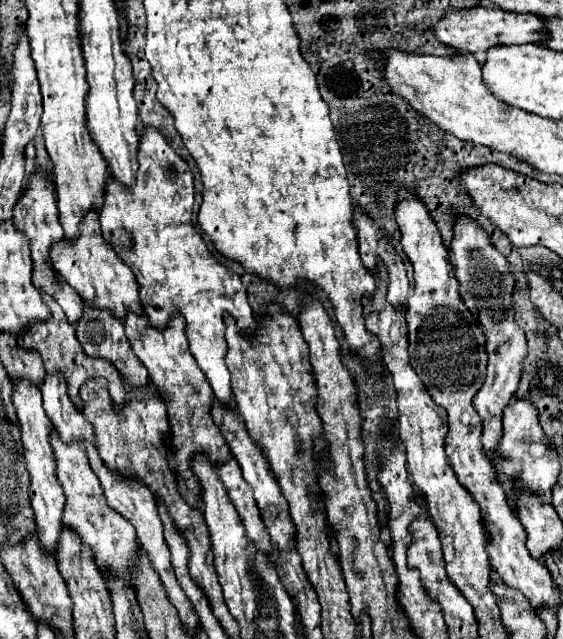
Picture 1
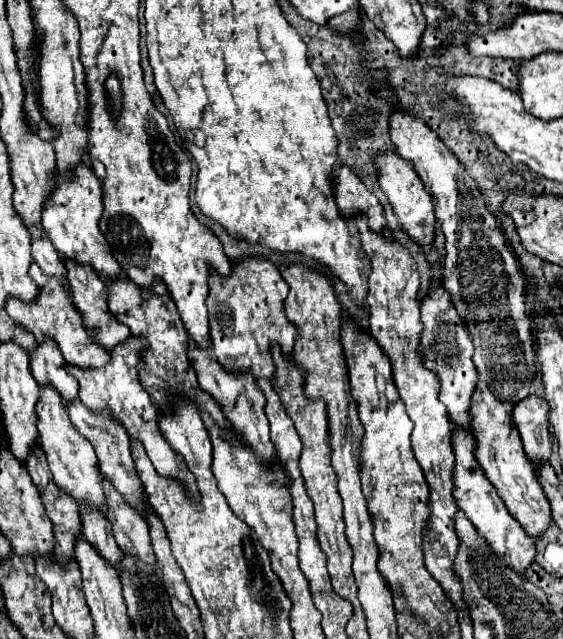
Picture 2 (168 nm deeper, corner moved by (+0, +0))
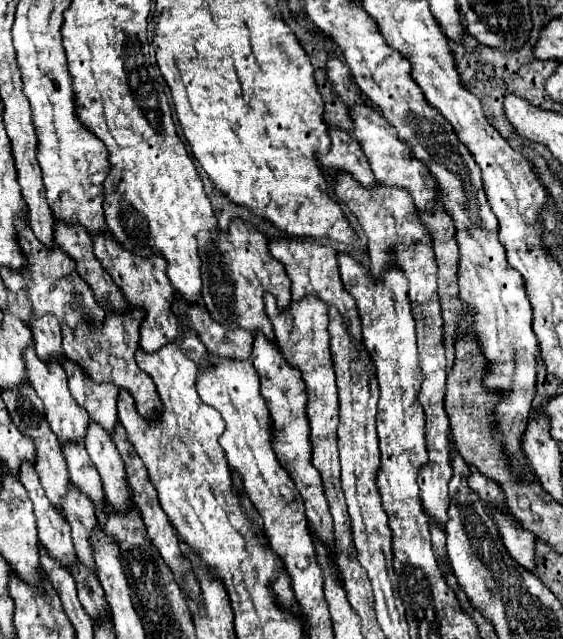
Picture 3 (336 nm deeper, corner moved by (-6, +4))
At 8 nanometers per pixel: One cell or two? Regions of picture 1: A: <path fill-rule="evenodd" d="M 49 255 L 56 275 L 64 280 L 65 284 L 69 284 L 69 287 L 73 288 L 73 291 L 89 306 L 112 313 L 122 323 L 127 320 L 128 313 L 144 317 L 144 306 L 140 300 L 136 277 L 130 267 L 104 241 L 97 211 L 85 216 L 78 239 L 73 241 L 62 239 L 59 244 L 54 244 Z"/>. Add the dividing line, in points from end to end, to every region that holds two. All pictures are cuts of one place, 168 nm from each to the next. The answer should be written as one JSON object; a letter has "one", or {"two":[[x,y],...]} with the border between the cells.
{"A":"one"}

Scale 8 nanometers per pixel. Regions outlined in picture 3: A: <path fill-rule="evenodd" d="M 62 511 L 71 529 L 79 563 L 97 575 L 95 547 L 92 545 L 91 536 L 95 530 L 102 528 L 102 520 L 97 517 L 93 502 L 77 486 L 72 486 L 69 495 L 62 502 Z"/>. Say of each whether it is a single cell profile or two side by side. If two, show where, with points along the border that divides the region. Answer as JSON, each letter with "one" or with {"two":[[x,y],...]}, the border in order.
{"A":"one"}

